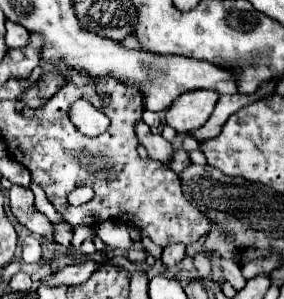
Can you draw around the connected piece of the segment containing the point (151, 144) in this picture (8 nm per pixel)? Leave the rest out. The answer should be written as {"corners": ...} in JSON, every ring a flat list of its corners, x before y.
{"corners":[[138,120,136,122,136,136,138,136,138,142,148,150,148,156,154,158,154,160,160,160,160,162,168,162,174,148,168,140,164,140,160,134,152,134,150,128]]}

